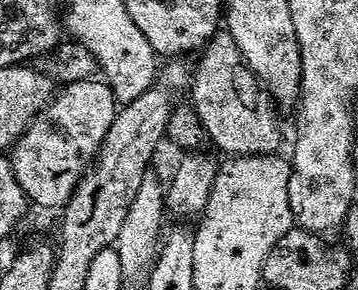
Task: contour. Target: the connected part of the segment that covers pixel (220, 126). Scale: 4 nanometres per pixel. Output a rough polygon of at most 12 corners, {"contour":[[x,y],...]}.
{"contour":[[232,35],[192,72],[205,137],[233,157],[275,153],[277,105]]}

